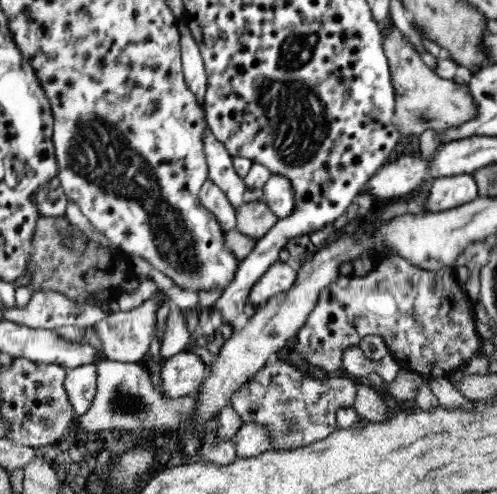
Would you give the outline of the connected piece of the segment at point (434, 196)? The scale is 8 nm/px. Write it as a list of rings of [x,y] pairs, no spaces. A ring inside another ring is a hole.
[[[452,174],[435,179],[430,188],[430,212],[462,206],[478,198],[478,183],[473,174]]]

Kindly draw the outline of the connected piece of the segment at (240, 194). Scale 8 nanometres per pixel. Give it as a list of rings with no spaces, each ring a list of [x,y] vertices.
[[[209,127],[204,128],[203,136],[208,177],[220,187],[230,204],[237,209],[242,202],[245,202],[246,183],[234,171],[233,158],[228,154],[226,147],[215,138]]]

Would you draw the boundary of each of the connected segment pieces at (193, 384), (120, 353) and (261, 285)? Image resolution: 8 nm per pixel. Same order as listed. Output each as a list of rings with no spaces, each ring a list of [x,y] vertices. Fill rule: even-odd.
[[[184,350],[168,358],[160,369],[162,392],[170,398],[182,398],[197,394],[208,375],[206,363],[200,355]]]
[[[150,298],[137,309],[125,312],[115,308],[110,314],[102,317],[102,320],[97,320],[93,324],[93,330],[100,341],[105,358],[125,363],[141,362],[142,355],[148,348],[153,348],[151,338],[155,330],[156,310],[155,300]]]
[[[278,261],[264,272],[258,282],[252,286],[248,301],[255,303],[257,307],[266,304],[270,298],[290,290],[298,280],[298,271],[288,263]]]

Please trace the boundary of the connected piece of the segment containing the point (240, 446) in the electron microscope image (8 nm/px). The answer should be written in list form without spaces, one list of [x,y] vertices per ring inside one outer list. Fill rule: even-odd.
[[[243,423],[231,441],[237,458],[259,458],[269,450],[268,435],[259,424]]]

